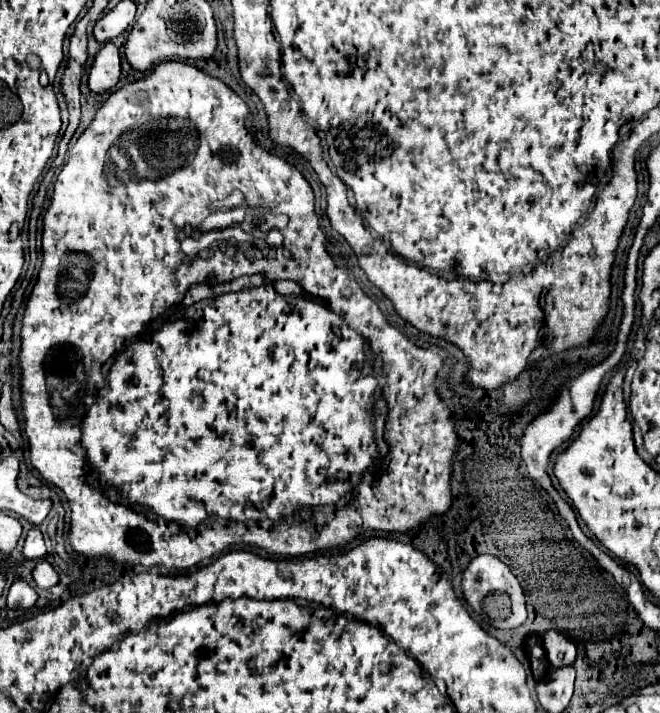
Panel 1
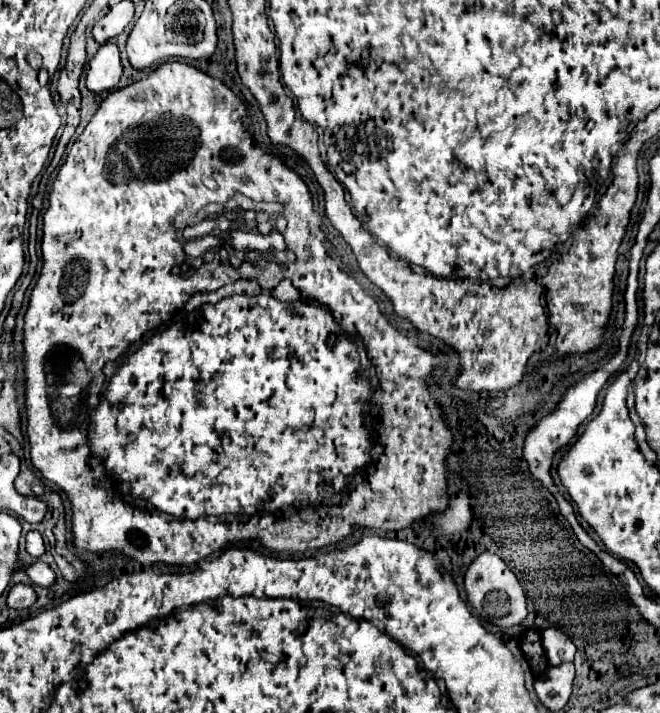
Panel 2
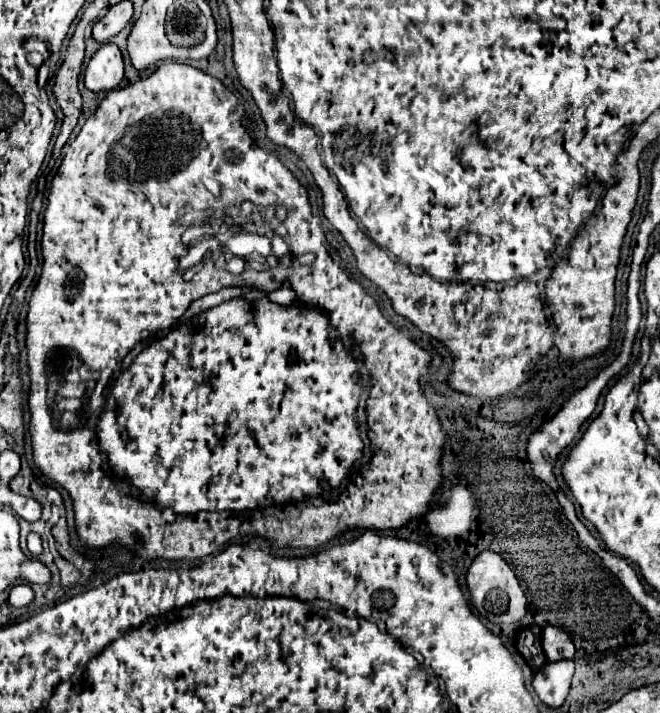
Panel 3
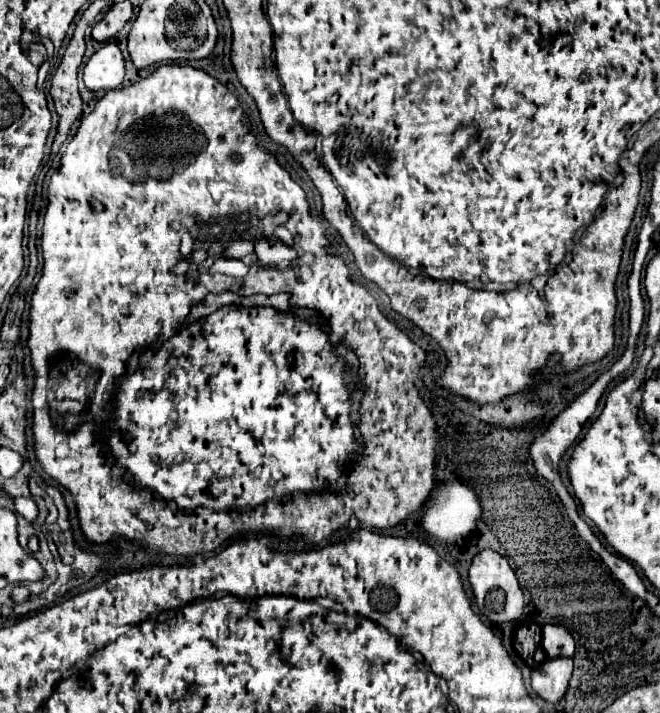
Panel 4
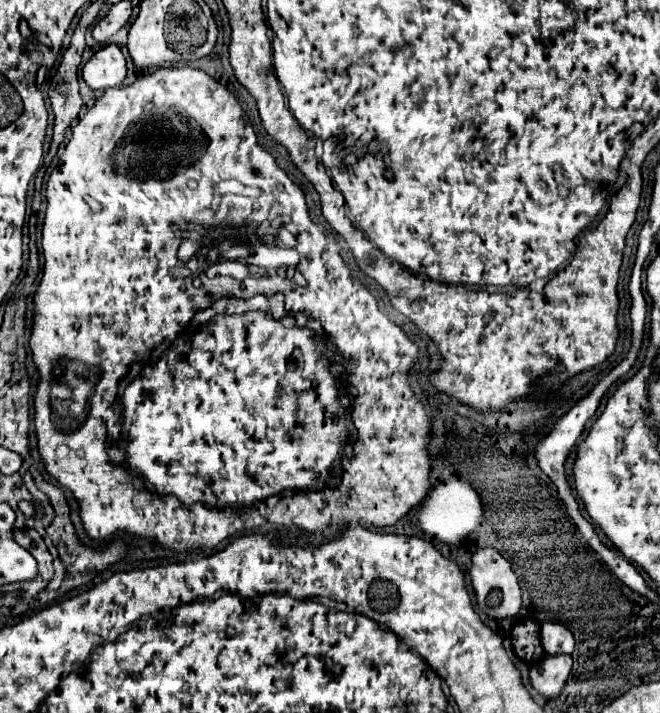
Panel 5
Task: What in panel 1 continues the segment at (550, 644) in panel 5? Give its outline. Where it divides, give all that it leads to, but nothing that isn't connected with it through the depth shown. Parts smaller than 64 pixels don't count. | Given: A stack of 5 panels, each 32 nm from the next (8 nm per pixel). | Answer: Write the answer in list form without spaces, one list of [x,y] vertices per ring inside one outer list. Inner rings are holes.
[[[556,630],[544,632],[542,646],[544,646],[546,656],[554,668],[562,668],[562,664],[574,664],[574,660],[576,660],[574,642]]]

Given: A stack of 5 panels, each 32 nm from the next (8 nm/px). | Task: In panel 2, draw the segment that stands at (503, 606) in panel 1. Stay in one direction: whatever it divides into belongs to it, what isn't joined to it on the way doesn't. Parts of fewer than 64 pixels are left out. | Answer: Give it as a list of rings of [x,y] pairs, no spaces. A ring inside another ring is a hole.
[[[482,552],[466,570],[464,576],[464,586],[466,586],[466,594],[468,594],[468,602],[474,606],[474,610],[486,618],[488,622],[508,628],[508,626],[516,626],[526,618],[526,596],[524,590],[518,582],[518,578],[514,576],[514,572],[506,566],[506,562],[492,554],[492,552]]]

